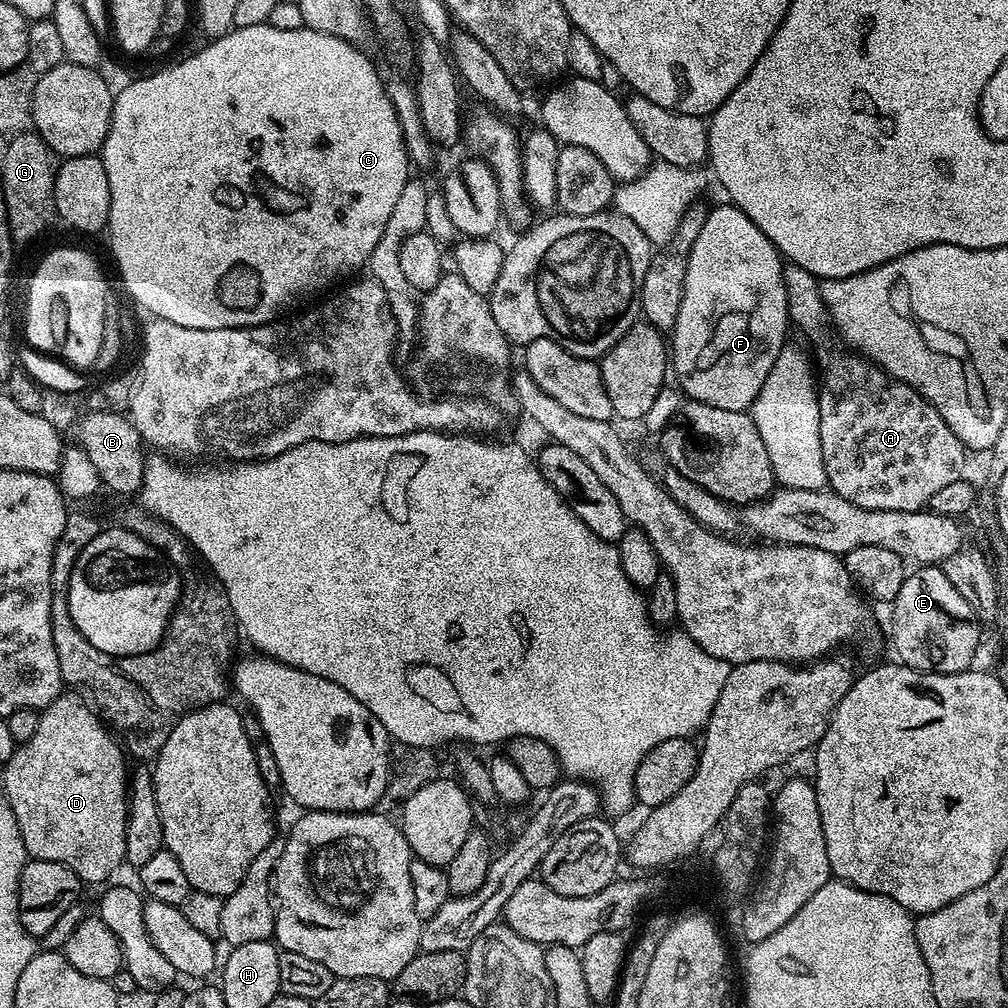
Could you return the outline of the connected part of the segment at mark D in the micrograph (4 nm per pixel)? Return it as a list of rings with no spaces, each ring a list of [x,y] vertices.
[[[61,694],[43,708],[38,730],[34,730],[25,744],[17,744],[12,757],[2,765],[2,790],[10,802],[10,810],[14,810],[24,849],[31,859],[62,862],[62,866],[74,870],[85,885],[103,885],[103,880],[119,864],[125,863],[130,779],[124,770],[125,749],[116,745],[117,737],[105,727],[101,717],[76,696],[79,695]]]

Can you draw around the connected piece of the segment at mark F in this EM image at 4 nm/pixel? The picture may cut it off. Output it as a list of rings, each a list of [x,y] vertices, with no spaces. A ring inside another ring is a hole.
[[[724,202],[721,208],[713,207],[706,218],[706,226],[702,226],[698,238],[694,238],[694,246],[688,255],[688,265],[686,266],[686,286],[682,294],[682,306],[678,306],[678,318],[676,325],[670,330],[670,368],[676,372],[676,380],[680,383],[680,388],[685,392],[688,400],[697,400],[710,406],[718,406],[718,410],[734,410],[735,412],[748,412],[752,404],[758,398],[758,390],[762,390],[762,382],[766,382],[766,374],[770,374],[770,366],[778,358],[778,354],[786,347],[784,340],[790,333],[790,321],[788,319],[788,303],[786,302],[786,286],[784,285],[784,265],[779,250],[746,218],[746,214],[741,208],[736,207],[731,202]]]

